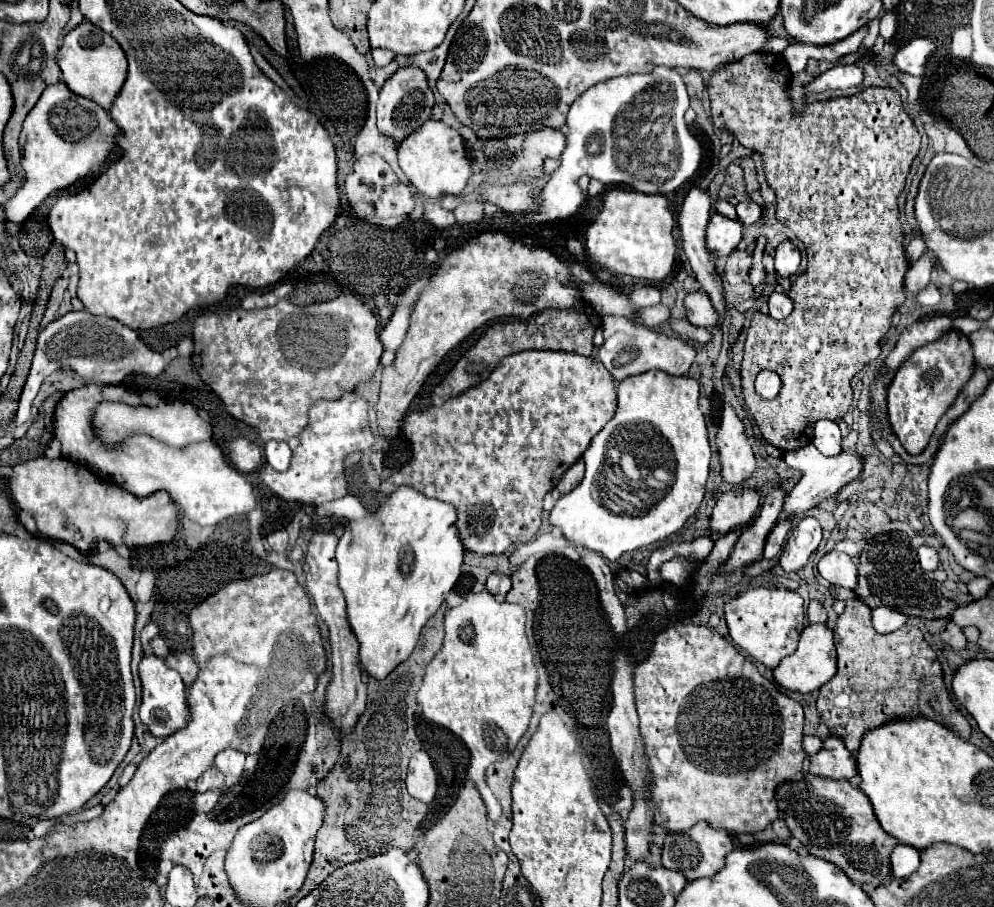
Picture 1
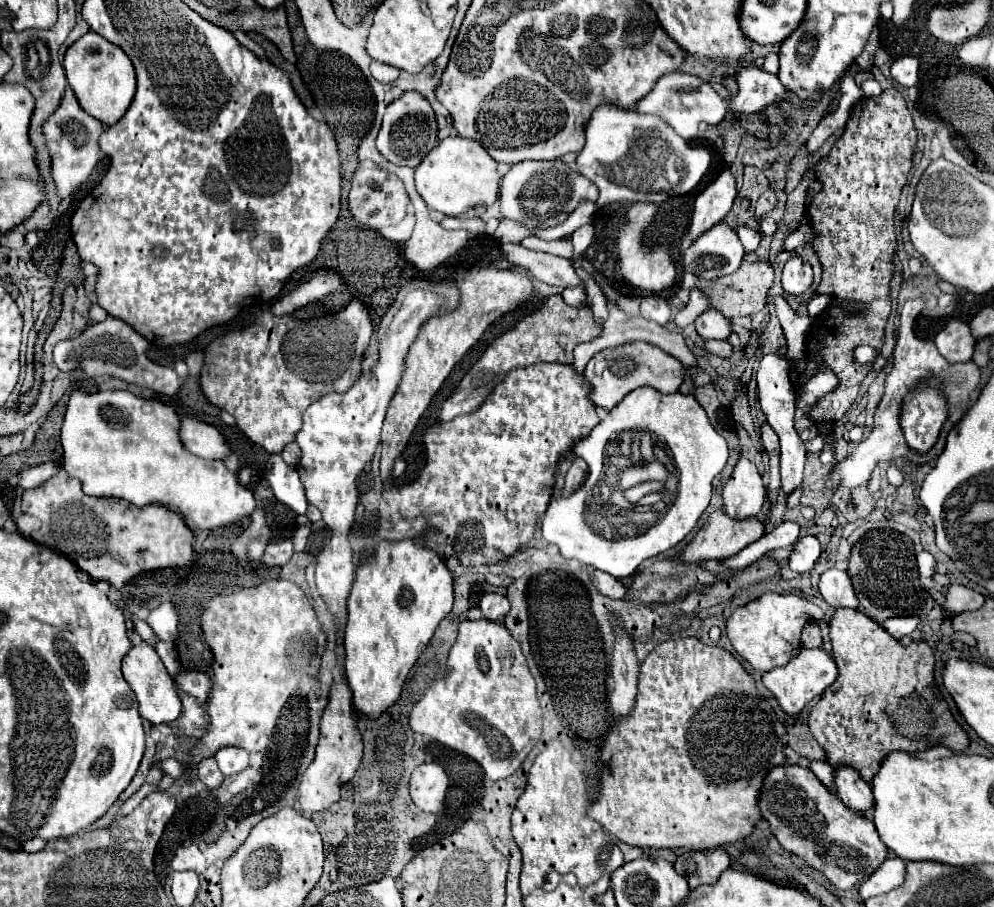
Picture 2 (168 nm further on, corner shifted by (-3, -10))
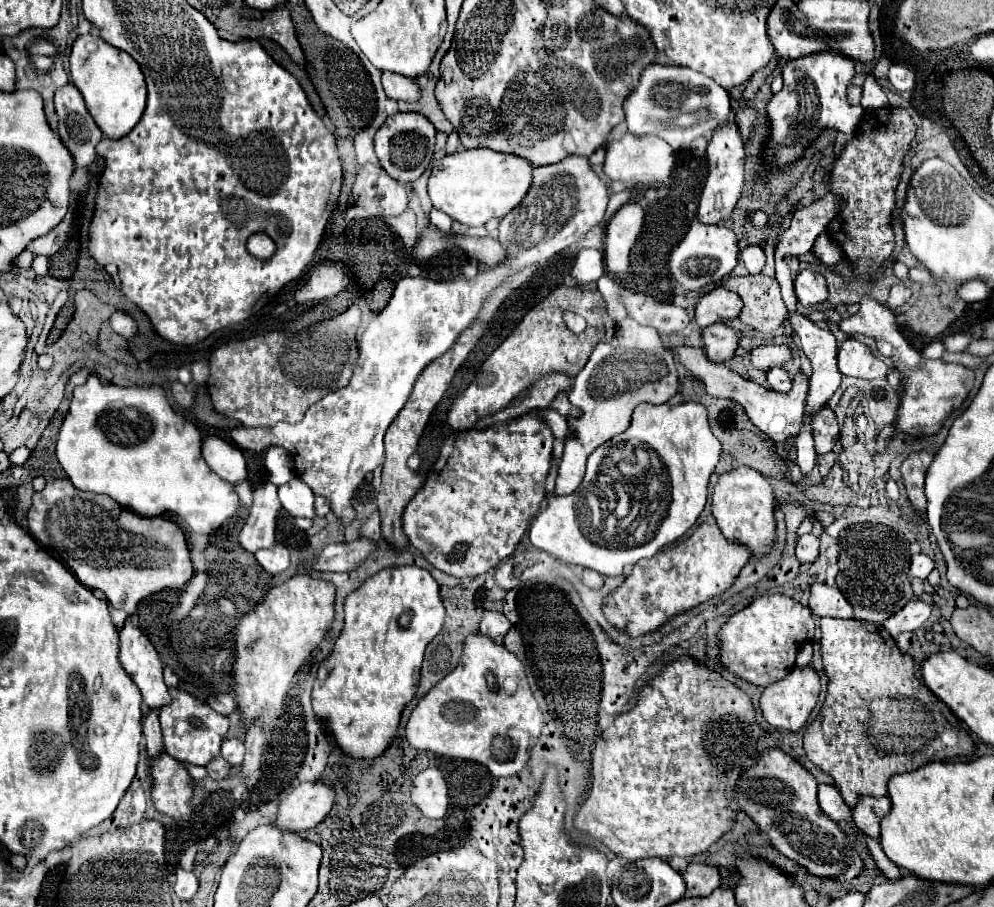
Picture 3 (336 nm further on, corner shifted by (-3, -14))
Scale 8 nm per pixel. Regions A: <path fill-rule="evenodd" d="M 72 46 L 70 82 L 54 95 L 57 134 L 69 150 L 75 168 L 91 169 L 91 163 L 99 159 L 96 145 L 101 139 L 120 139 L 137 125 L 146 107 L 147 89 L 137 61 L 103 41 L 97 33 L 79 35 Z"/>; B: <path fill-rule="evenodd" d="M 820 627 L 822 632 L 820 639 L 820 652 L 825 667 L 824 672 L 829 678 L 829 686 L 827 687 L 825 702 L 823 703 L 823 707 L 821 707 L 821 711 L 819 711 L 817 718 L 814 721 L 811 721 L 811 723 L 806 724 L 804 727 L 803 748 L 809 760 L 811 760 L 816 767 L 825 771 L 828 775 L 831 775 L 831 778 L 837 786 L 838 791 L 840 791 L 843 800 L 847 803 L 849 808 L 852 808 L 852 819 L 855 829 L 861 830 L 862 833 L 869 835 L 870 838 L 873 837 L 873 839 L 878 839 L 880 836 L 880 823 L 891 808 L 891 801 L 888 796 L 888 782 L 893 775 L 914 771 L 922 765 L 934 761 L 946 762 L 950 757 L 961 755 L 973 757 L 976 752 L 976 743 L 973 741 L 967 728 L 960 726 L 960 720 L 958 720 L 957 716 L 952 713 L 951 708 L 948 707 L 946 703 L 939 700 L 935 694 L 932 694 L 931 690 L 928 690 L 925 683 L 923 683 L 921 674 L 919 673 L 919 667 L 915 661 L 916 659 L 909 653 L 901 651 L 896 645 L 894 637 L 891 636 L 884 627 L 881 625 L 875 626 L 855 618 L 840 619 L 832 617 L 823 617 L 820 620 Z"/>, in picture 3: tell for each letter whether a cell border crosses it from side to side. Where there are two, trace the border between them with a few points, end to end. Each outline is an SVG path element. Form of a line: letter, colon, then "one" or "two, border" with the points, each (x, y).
A: two, border (70, 82), (79, 91), (90, 117), (104, 136)
B: two, border (887, 796), (864, 794), (851, 807)

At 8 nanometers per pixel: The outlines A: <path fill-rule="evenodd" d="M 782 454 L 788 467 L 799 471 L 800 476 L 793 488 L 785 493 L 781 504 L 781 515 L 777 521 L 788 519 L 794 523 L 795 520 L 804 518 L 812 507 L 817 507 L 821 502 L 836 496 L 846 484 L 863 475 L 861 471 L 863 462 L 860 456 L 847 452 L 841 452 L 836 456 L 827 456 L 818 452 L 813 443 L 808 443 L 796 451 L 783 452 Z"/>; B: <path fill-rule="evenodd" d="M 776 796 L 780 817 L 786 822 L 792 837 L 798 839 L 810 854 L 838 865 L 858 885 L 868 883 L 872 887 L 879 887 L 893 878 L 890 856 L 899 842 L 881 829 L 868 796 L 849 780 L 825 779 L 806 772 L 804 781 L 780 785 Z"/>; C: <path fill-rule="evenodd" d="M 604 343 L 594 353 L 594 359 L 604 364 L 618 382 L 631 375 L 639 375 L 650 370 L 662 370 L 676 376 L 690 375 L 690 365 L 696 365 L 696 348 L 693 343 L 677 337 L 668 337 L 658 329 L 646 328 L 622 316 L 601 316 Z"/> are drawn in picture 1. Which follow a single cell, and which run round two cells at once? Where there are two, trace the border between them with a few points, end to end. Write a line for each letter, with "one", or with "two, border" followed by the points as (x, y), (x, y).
A: one
B: one
C: one

